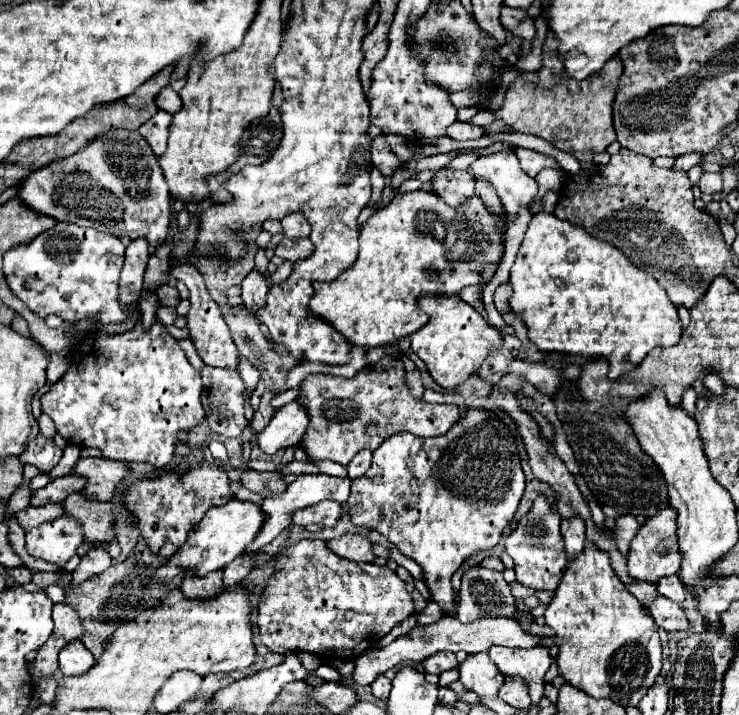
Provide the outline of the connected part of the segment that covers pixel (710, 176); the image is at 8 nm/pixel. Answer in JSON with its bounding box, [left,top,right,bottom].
[698,173,722,195]

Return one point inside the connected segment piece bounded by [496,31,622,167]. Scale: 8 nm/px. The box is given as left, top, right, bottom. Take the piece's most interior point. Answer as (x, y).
(575, 116)

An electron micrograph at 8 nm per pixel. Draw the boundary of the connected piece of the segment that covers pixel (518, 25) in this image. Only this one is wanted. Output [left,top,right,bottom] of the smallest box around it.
[500,7,536,41]

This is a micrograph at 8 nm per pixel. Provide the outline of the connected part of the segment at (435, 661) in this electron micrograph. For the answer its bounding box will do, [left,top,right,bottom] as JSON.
[422,651,458,675]

